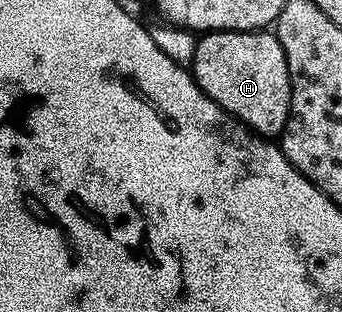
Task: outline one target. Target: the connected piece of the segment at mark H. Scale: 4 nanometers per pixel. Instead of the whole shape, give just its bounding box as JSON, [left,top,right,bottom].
[191,31,289,139]

